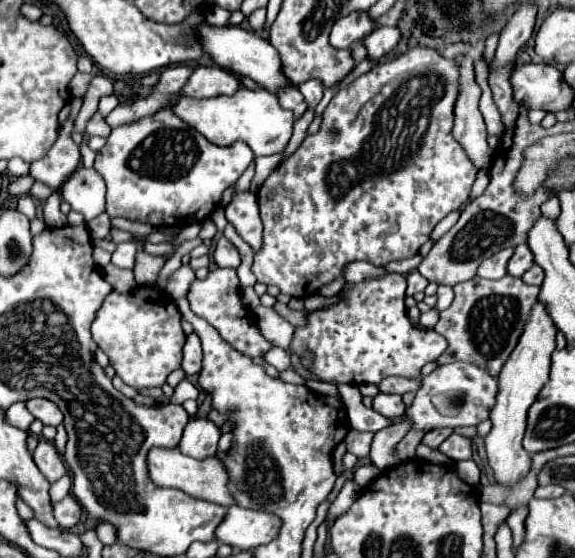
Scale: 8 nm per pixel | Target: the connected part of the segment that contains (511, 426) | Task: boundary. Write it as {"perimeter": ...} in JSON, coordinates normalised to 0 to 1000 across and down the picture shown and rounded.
{"perimeter":[[[934,543],[896,629],[868,668],[868,711],[854,737],[857,769],[843,783],[843,805],[850,833],[861,844],[861,858],[871,869],[896,869],[923,841],[923,812],[906,801],[906,787],[917,765],[917,733],[927,726],[937,697],[951,686],[955,676],[955,643],[965,629],[965,593],[965,579],[951,565],[948,550]]]}

